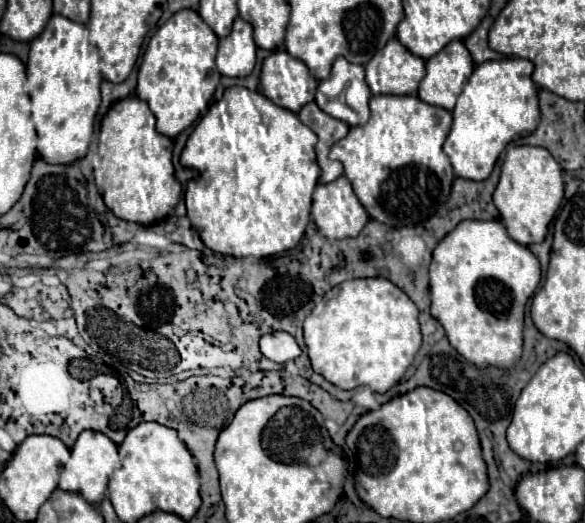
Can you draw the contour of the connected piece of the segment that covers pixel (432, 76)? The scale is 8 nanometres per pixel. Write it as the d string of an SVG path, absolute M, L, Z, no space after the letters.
M451 41L427 59L427 75L419 83L419 99L451 111L473 69L475 63L463 41Z

